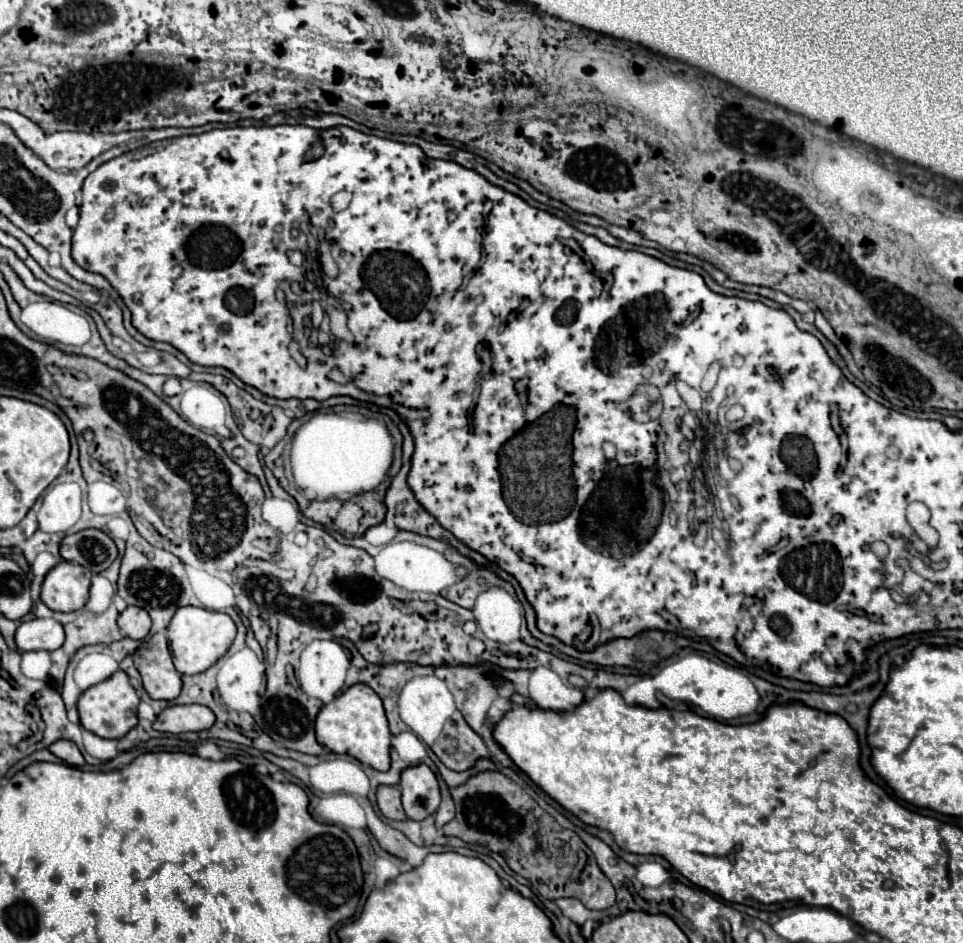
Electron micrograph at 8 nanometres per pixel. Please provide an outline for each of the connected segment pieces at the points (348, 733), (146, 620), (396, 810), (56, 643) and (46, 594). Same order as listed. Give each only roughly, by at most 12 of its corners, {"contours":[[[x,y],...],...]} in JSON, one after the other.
{"contours":[[[368,685],[316,715],[316,739],[376,771],[390,767],[388,721]],[[126,607],[118,627],[130,639],[146,639],[150,615],[140,607]],[[376,789],[376,803],[384,817],[406,819],[400,789]],[[30,619],[16,631],[20,651],[54,651],[64,629]],[[60,561],[42,583],[40,599],[52,611],[86,605],[90,571]]]}

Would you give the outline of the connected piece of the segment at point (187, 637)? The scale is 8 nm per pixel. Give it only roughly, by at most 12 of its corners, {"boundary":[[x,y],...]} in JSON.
{"boundary":[[180,607],[168,625],[176,671],[206,671],[228,651],[226,613]]}

